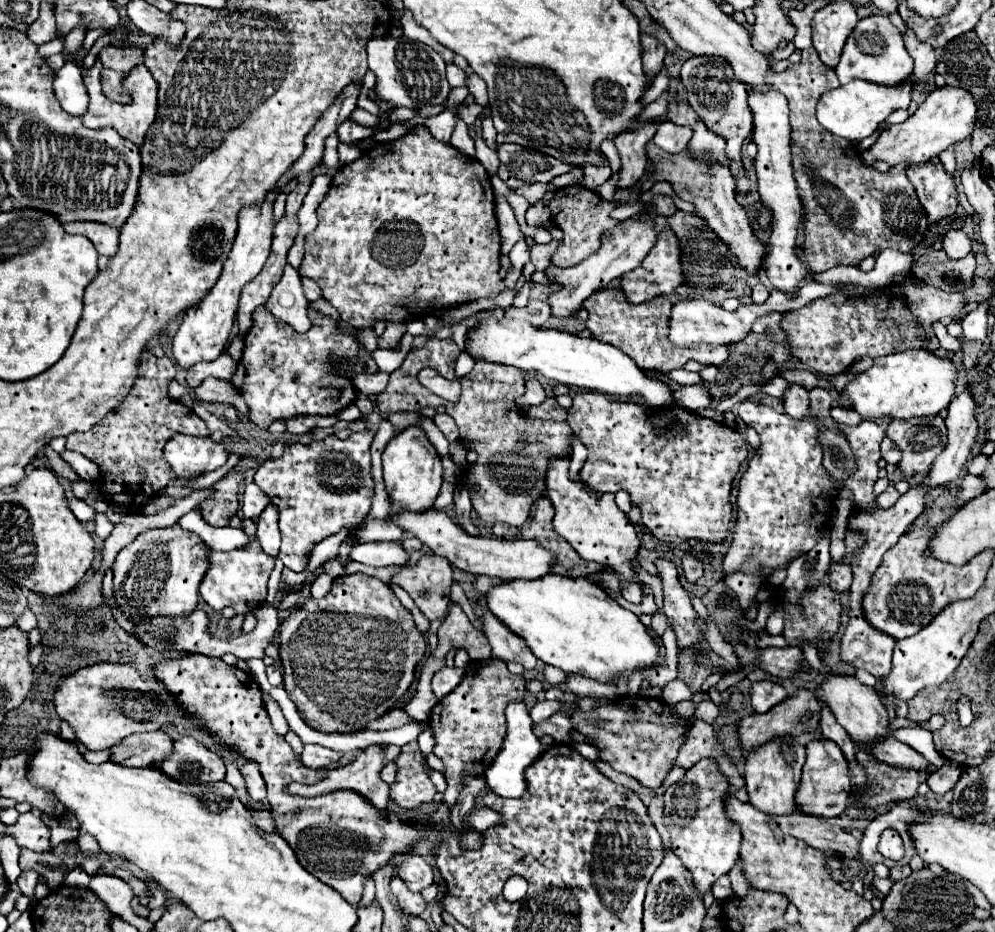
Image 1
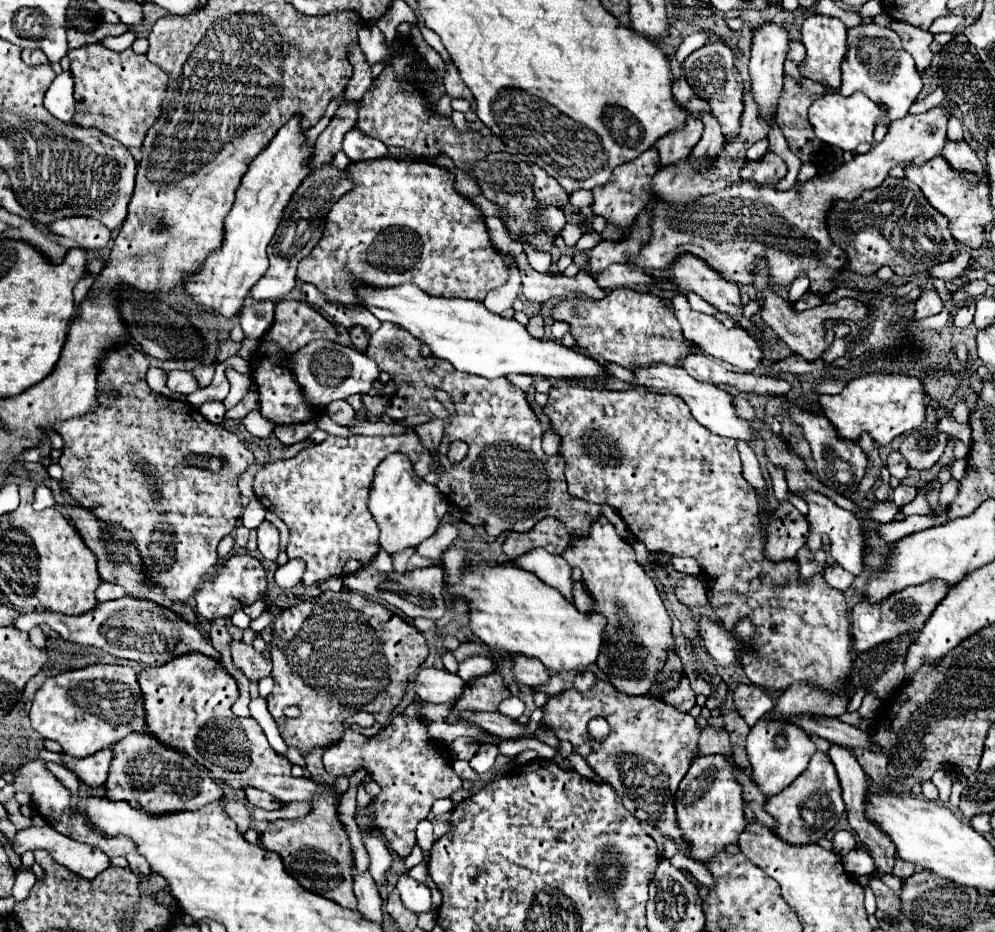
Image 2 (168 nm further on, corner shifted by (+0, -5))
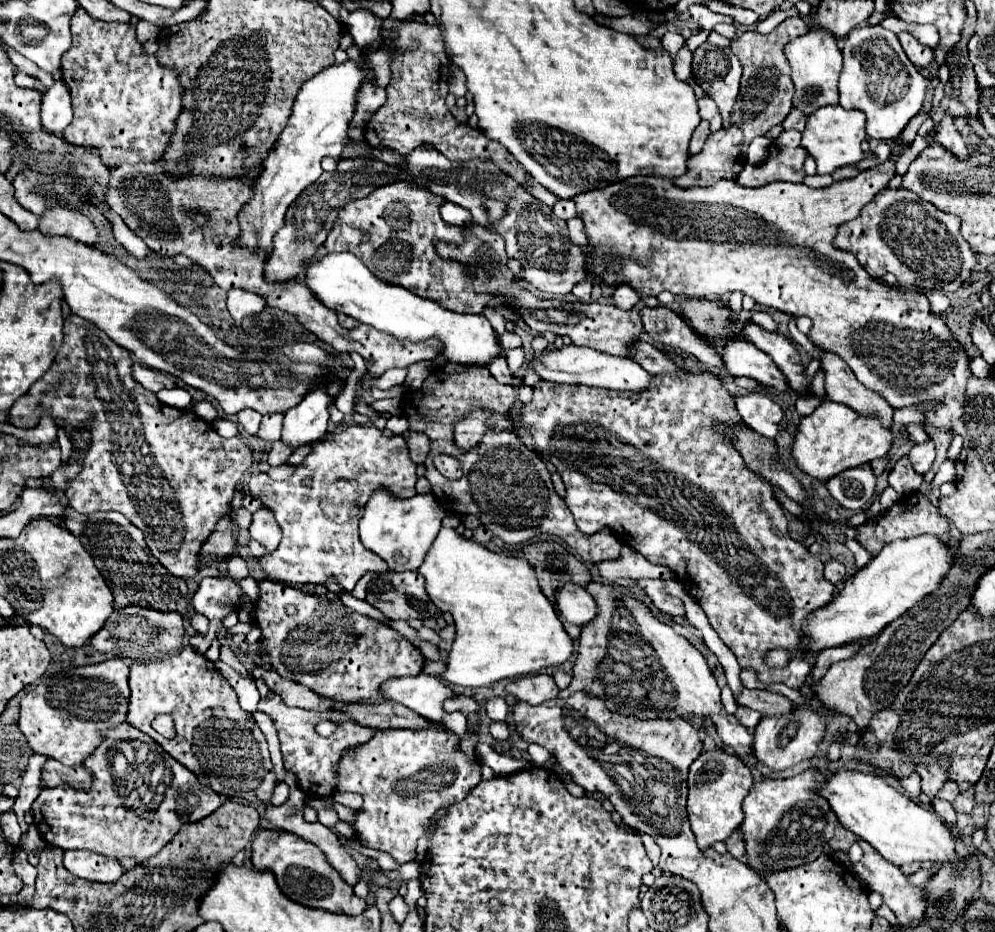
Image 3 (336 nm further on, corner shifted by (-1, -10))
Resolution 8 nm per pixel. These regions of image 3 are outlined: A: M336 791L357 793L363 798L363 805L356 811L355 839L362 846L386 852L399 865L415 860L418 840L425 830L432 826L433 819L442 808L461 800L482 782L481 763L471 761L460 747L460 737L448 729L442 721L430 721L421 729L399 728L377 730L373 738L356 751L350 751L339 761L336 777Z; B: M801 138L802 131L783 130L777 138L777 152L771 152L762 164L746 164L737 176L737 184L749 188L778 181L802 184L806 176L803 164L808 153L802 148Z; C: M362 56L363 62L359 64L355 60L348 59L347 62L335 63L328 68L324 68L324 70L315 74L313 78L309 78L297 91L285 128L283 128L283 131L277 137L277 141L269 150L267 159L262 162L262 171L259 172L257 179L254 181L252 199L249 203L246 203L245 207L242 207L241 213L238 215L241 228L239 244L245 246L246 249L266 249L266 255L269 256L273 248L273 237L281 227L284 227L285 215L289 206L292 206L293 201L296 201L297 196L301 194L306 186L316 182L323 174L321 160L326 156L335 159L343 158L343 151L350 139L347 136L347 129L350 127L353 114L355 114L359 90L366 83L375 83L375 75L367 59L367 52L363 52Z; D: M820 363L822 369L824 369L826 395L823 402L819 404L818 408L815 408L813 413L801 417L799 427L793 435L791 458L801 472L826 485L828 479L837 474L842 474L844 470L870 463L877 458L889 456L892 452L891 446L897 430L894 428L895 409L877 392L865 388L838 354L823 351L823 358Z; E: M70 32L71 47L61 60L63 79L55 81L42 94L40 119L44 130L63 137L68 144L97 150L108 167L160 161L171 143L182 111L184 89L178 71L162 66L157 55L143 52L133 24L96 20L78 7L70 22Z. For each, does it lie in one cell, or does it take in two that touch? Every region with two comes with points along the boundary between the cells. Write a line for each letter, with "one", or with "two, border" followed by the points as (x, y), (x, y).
A: one
B: one
C: one
D: two, border (825, 398), (844, 403), (860, 414), (873, 414), (884, 427), (893, 428)
E: two, border (62, 80), (68, 89), (73, 112), (71, 121), (61, 132), (62, 136)

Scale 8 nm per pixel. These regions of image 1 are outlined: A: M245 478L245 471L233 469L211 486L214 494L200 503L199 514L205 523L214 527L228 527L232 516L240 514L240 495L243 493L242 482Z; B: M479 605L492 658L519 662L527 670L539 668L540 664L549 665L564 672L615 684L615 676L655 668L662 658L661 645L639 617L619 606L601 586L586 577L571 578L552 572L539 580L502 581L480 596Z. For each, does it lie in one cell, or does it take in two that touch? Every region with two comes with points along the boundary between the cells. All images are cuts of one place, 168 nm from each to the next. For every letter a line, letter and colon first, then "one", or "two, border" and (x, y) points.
A: one
B: two, border (485, 595), (484, 602), (486, 608), (510, 631), (523, 640), (527, 648), (540, 663)

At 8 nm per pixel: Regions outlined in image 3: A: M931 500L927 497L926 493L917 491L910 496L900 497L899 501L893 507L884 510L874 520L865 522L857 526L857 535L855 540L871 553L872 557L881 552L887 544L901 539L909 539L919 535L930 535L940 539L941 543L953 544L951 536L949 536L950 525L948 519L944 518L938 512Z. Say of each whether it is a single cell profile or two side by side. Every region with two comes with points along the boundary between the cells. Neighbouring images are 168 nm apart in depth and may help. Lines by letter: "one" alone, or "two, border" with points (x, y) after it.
A: one

